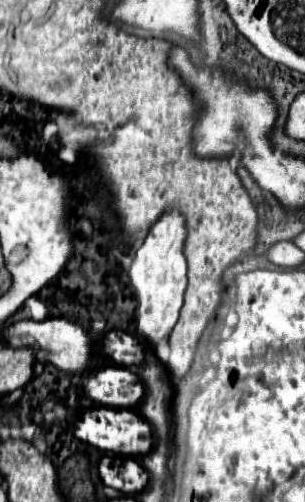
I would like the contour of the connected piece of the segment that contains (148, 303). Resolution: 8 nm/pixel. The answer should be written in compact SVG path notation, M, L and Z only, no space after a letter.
M180 212L164 214L156 226L152 226L144 244L136 250L132 266L130 266L130 286L132 296L138 302L134 310L136 330L144 336L152 346L158 346L160 340L168 338L182 306L184 290L186 290L186 258L184 258L184 238L186 224Z

